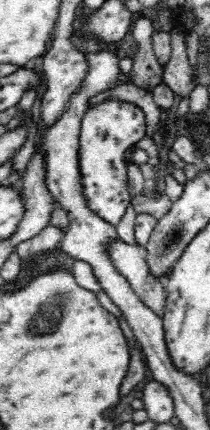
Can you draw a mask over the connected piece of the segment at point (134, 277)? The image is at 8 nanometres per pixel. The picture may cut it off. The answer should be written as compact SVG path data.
M120 238L108 249L111 261L118 273L131 284L133 292L145 306L162 315L166 309L167 292L163 283L149 274L149 266L145 262L145 249L127 244Z

